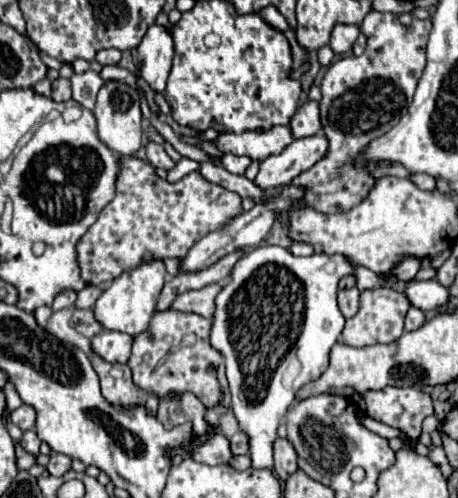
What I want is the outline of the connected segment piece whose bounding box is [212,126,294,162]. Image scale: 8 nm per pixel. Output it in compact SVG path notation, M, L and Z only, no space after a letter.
M274 126L268 132L244 132L244 134L218 134L212 144L222 152L244 154L252 160L264 160L272 154L280 154L288 142L292 142L292 132L288 126Z

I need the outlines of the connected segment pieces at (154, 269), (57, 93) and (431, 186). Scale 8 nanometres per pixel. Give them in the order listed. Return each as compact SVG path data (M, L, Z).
M144 262L134 270L120 274L96 300L94 304L94 318L102 324L104 330L124 332L128 336L138 336L148 330L150 318L156 312L156 300L166 282L166 268L162 262Z
M58 78L52 82L52 98L56 102L68 102L72 100L72 92L70 92L70 80L66 78Z
M412 174L410 180L420 188L420 190L436 190L436 180L428 174Z

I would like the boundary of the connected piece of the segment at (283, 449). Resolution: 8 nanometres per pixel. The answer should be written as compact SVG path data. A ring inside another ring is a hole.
M278 438L274 442L274 474L278 480L286 480L290 474L298 470L296 466L296 450L288 440Z

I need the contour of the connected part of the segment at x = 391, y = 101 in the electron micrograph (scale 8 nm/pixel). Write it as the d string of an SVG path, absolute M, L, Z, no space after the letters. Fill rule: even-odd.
M430 8L430 18L418 20L410 14L396 16L372 10L360 24L360 32L366 36L364 54L358 58L340 58L326 68L320 84L320 122L328 138L328 152L290 182L290 186L304 188L304 196L292 208L310 206L322 214L336 214L354 208L368 196L376 184L372 176L374 168L388 162L358 166L356 158L372 140L386 134L406 114L416 82L424 72L424 46L432 30L432 14L434 8Z

